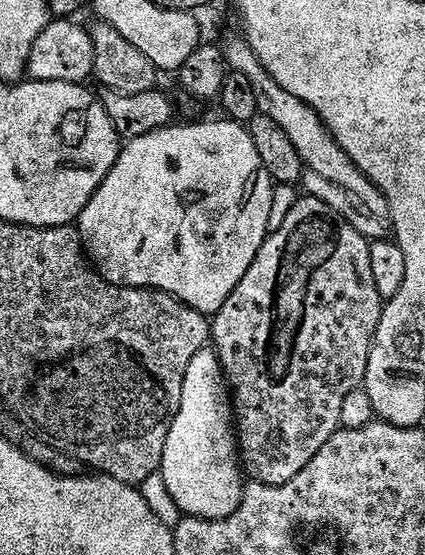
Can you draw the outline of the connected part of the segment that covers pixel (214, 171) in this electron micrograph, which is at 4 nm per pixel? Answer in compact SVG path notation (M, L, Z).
M222 119L207 120L204 124L176 123L144 136L128 139L122 145L113 170L109 170L102 186L95 191L77 221L79 235L83 237L83 247L87 249L92 265L108 282L122 288L154 288L157 292L170 292L181 301L191 298L187 296L195 296L194 303L201 306L203 315L208 318L214 317L223 309L224 302L231 297L233 290L237 290L239 279L247 273L249 266L253 266L261 246L267 241L272 231L269 226L269 214L273 210L273 194L277 187L277 181L257 150L250 131L237 120Z

